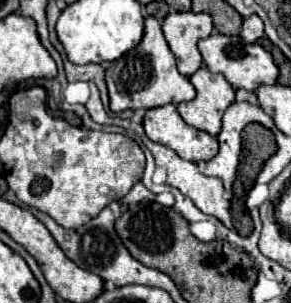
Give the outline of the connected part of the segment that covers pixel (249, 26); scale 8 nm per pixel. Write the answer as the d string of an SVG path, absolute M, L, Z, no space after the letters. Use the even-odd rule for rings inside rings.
M248 16L248 18L244 18L240 36L242 36L244 42L256 42L258 38L262 38L262 36L264 36L262 20L260 20L258 16Z

